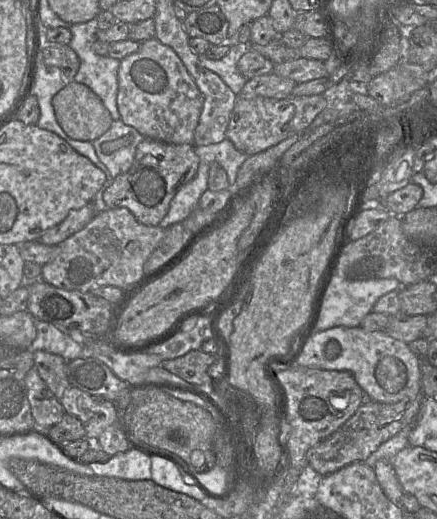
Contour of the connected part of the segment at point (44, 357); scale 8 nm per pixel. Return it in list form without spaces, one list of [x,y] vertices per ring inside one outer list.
[[[43,350],[33,352],[35,367],[55,397],[60,400],[65,390],[70,387],[66,375],[66,360],[56,354]]]

